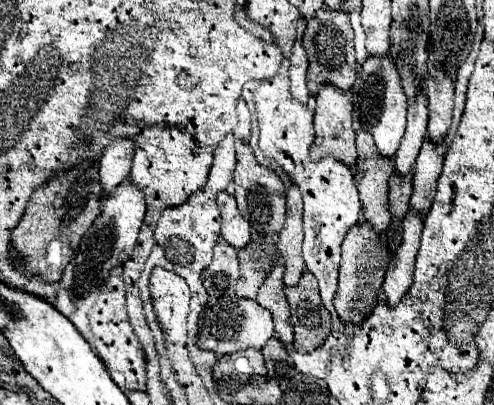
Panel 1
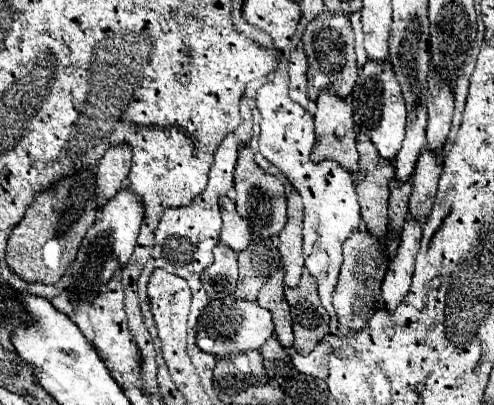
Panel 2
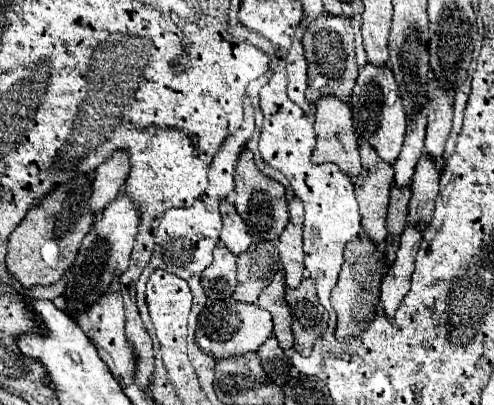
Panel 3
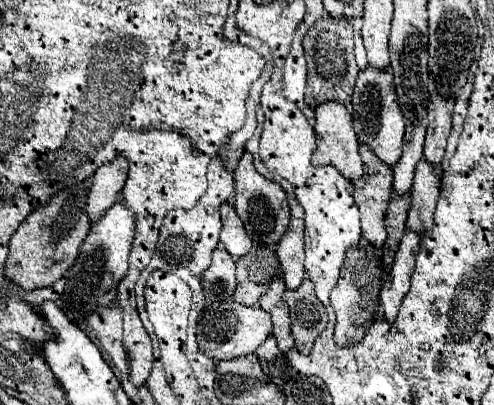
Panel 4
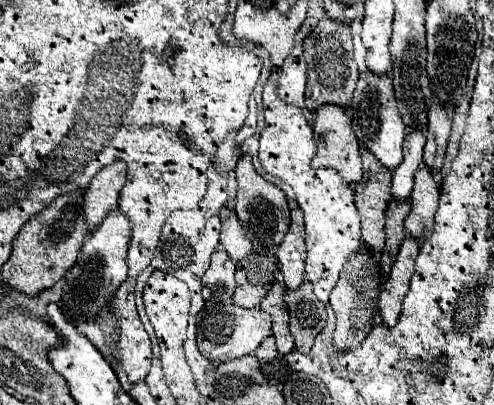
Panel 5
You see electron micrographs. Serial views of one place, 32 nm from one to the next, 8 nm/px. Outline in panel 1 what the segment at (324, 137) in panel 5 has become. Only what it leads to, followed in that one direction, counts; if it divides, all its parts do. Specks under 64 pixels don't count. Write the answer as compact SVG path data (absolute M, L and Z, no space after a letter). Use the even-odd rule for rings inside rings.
M324 84L316 94L316 112L314 112L314 128L316 138L310 148L312 160L320 160L324 156L334 156L346 166L356 164L356 144L354 144L354 128L352 128L352 100L340 92L332 84Z

